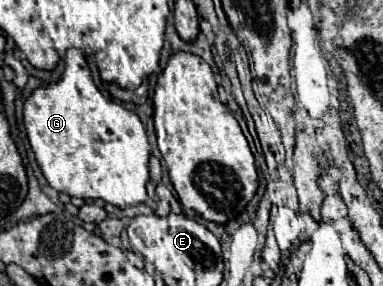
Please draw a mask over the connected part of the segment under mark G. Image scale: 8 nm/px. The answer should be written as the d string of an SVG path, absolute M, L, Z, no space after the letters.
M71 48L65 54L65 72L59 82L49 86L39 86L23 102L23 126L29 138L29 146L35 154L35 160L49 182L57 192L65 192L75 198L103 200L117 208L129 208L143 204L147 200L145 184L149 180L149 156L151 148L147 142L145 126L139 116L121 104L105 98L91 78L85 54L79 48Z

